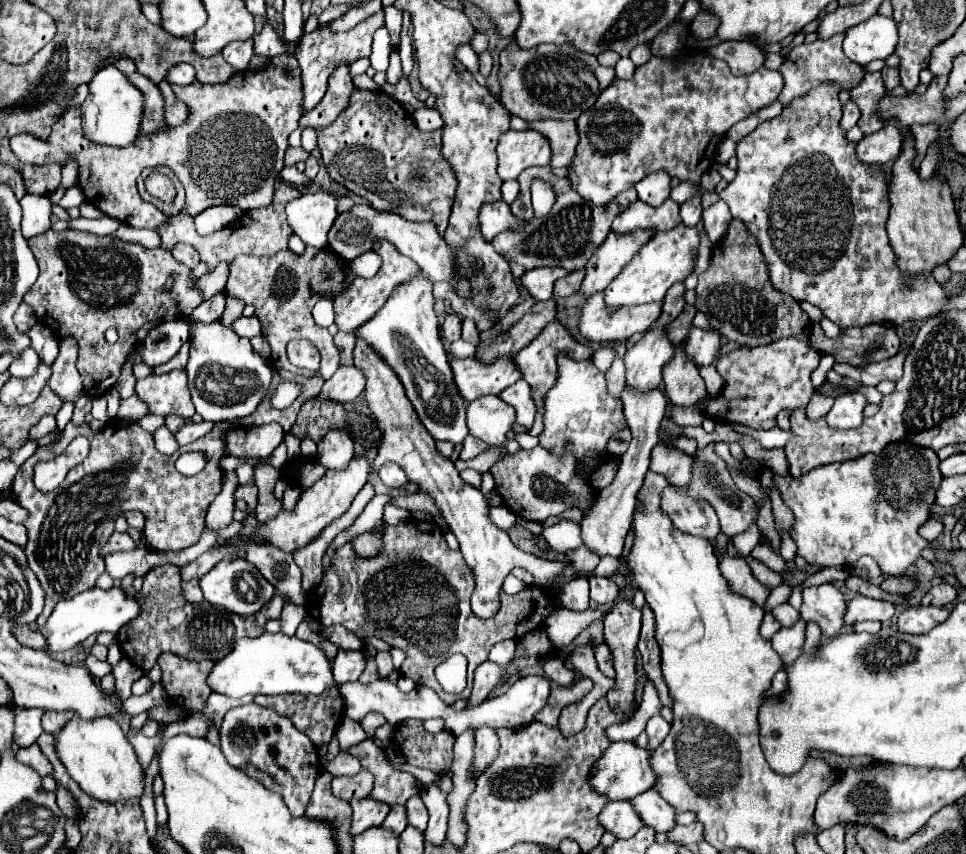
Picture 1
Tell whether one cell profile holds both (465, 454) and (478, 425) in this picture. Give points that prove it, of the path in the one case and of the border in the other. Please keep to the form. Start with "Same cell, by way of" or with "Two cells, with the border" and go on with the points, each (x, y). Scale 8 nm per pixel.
Two cells, with the border (469, 435), (470, 437), (475, 437), (479, 440), (483, 440), (483, 443), (487, 443), (489, 446), (492, 447)

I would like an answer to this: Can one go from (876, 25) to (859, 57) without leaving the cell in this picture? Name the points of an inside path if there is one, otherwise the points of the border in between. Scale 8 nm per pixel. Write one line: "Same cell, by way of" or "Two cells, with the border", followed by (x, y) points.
Same cell, by way of (875, 53)

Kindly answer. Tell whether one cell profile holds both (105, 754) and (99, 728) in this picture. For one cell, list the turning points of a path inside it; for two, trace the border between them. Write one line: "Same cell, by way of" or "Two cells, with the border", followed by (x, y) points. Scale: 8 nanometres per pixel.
Same cell, by way of (102, 742)

